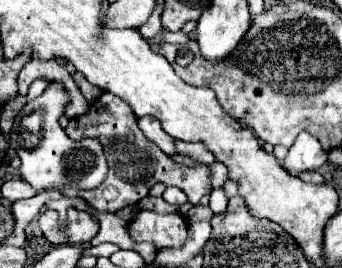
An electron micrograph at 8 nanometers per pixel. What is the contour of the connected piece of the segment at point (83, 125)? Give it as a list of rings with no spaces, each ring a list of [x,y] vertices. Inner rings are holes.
[[[103,92],[85,114],[71,118],[67,128],[67,136],[71,140],[79,140],[85,136],[99,138],[103,142],[103,148],[107,150],[107,162],[109,162],[109,174],[103,180],[101,186],[95,190],[61,190],[61,194],[73,198],[81,196],[93,210],[97,212],[117,212],[129,204],[139,202],[149,194],[149,188],[157,182],[163,182],[167,186],[181,188],[191,204],[197,204],[201,196],[211,194],[211,166],[209,164],[195,164],[195,166],[181,166],[179,162],[173,162],[167,154],[163,154],[151,140],[147,140],[141,130],[137,128],[137,116],[131,114],[131,108],[121,100],[115,98],[115,94]]]

